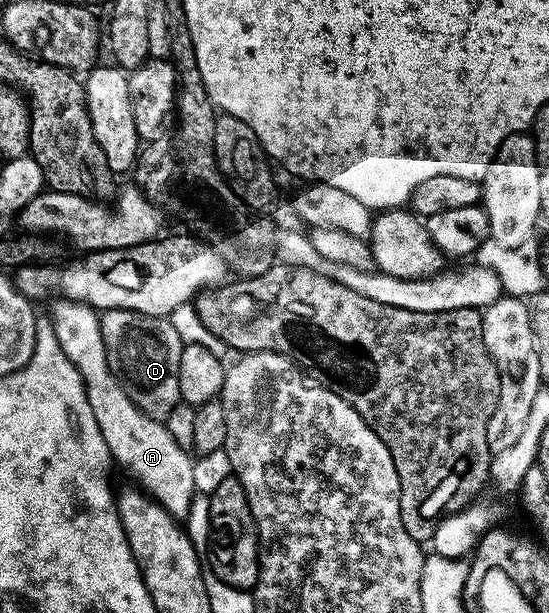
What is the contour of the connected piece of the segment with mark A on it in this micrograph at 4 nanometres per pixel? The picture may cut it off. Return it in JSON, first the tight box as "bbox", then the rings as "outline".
{"bbox":[48,297,196,520],"outline":[[[58,297],[50,307],[48,322],[53,327],[68,361],[76,365],[86,383],[86,396],[88,405],[92,405],[92,417],[96,417],[96,425],[100,425],[100,433],[104,433],[104,441],[113,462],[117,466],[119,463],[135,479],[131,480],[159,503],[172,518],[185,520],[190,514],[190,506],[196,494],[193,485],[195,460],[187,448],[176,445],[163,420],[145,415],[118,384],[117,377],[106,364],[106,346],[98,324],[99,318],[99,312],[87,303],[73,303],[71,299]]]}

